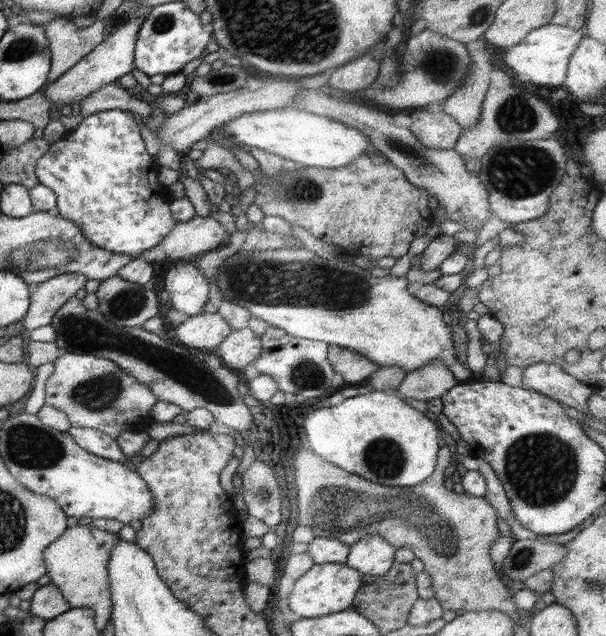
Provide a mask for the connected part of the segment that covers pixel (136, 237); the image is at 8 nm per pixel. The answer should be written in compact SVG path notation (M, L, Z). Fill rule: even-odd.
M114 109L102 110L85 116L73 131L67 132L61 139L51 143L48 150L46 150L44 154L40 154L40 157L36 160L35 175L37 176L38 183L42 184L42 186L46 186L46 188L50 189L55 194L55 206L58 215L76 223L76 227L82 231L82 235L88 239L88 242L96 247L100 247L102 250L136 258L141 252L144 252L144 250L150 250L150 248L159 244L160 240L177 224L177 222L172 219L172 215L170 215L170 207L167 201L170 192L168 188L161 185L157 179L159 167L156 162L152 161L150 154L146 152L146 147L140 137L138 124L134 122L132 116L125 111Z

